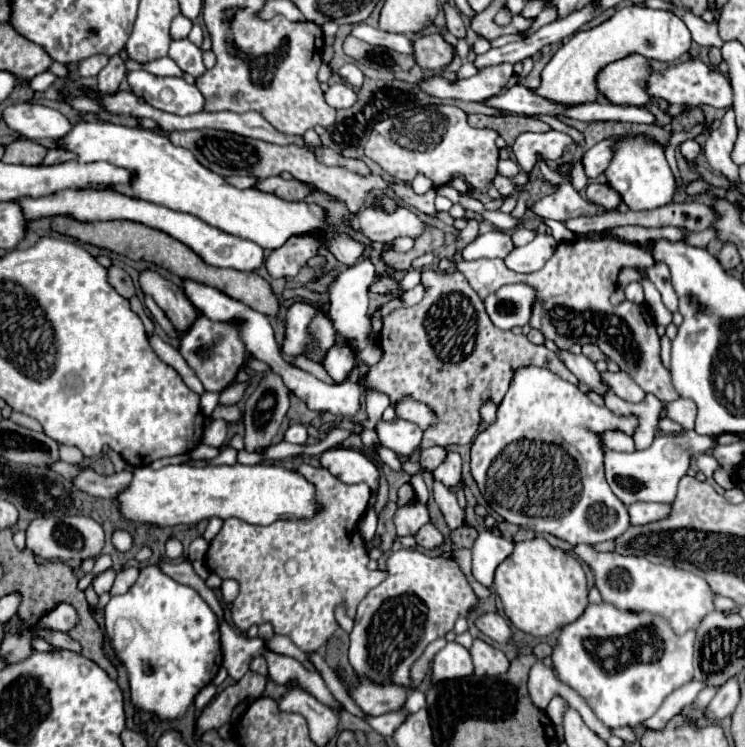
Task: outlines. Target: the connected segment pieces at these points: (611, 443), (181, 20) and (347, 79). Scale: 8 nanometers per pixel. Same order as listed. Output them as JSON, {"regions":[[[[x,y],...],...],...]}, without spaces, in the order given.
{"regions":[[[[620,431],[604,433],[602,441],[604,441],[604,447],[612,449],[612,451],[628,451],[628,453],[632,453],[636,449],[634,447],[634,439],[628,437],[626,433],[620,433]]],[[[178,15],[178,17],[172,21],[172,31],[170,31],[170,35],[172,35],[172,39],[184,39],[184,37],[188,37],[190,29],[192,29],[192,21],[186,19],[184,15]]],[[[346,63],[338,69],[338,75],[342,79],[342,83],[354,87],[354,89],[360,89],[362,83],[364,83],[364,73],[354,65],[354,63]]]]}

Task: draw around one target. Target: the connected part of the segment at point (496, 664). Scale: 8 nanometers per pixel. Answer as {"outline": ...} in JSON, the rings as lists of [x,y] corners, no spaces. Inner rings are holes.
{"outline":[[[474,639],[470,653],[474,659],[474,675],[478,677],[500,675],[500,673],[506,673],[510,667],[508,657],[500,649],[494,649],[492,645],[484,643],[482,639]]]}

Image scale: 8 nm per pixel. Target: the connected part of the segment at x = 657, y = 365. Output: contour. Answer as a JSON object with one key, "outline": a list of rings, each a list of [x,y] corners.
{"outline":[[[470,219],[468,225],[458,231],[458,237],[456,237],[456,255],[454,255],[454,267],[456,271],[460,271],[470,287],[484,299],[486,295],[490,295],[490,289],[498,289],[502,285],[508,285],[508,283],[516,283],[516,281],[522,281],[530,287],[534,287],[536,291],[536,301],[532,305],[532,317],[530,317],[530,327],[532,329],[538,329],[546,339],[554,341],[558,349],[570,349],[572,345],[586,345],[586,343],[596,343],[600,347],[600,351],[612,359],[614,363],[618,363],[618,367],[628,373],[646,393],[654,393],[658,395],[658,399],[662,399],[664,403],[670,403],[674,399],[678,399],[680,395],[674,391],[672,387],[672,381],[670,381],[670,371],[662,365],[662,359],[660,359],[660,337],[656,333],[656,325],[654,325],[654,319],[648,311],[646,305],[638,305],[638,303],[630,303],[630,301],[624,301],[622,305],[614,307],[610,303],[610,293],[612,293],[612,285],[610,285],[610,291],[604,291],[602,295],[602,289],[600,289],[600,277],[618,277],[620,269],[628,265],[628,261],[654,261],[654,257],[650,255],[650,251],[642,249],[640,245],[636,243],[626,243],[626,241],[620,241],[620,239],[610,239],[610,237],[600,237],[600,239],[576,239],[572,243],[560,243],[554,251],[554,255],[548,259],[548,263],[536,271],[536,273],[516,273],[512,269],[508,269],[504,265],[504,259],[476,259],[476,261],[466,261],[462,257],[462,249],[476,241],[476,229],[478,229],[478,221],[476,219]]]}

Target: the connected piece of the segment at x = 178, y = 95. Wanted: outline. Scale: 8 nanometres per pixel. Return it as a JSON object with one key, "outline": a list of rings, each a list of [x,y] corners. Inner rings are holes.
{"outline":[[[140,69],[128,71],[126,79],[136,97],[144,99],[160,111],[190,115],[202,111],[204,107],[202,93],[196,89],[196,85],[188,85],[182,77],[156,77]]]}

